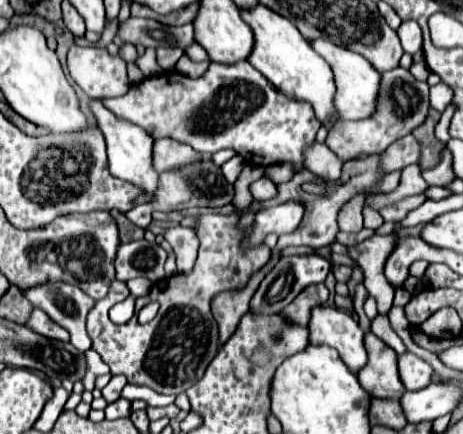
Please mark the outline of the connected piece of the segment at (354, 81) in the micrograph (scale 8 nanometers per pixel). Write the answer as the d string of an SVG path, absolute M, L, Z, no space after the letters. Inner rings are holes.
M315 38L309 40L309 44L313 46L313 50L325 58L325 62L331 66L333 76L335 76L335 110L339 114L341 120L361 120L361 118L369 118L369 114L373 114L373 106L375 106L375 98L379 92L379 78L381 74L359 54L347 50L347 48L339 48L323 38Z

